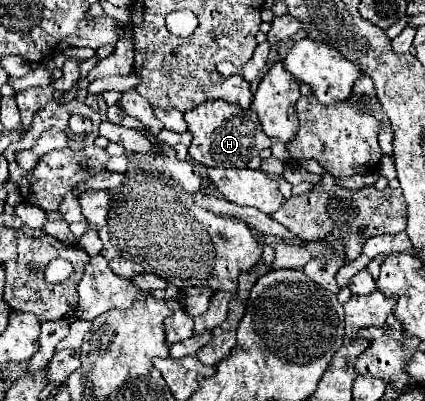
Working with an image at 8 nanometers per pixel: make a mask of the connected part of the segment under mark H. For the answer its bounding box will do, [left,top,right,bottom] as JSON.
[185,98,271,168]

